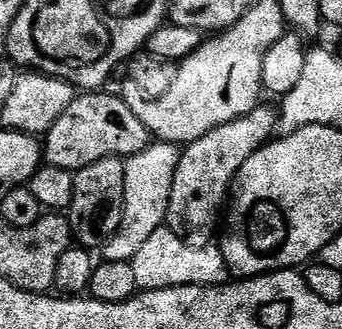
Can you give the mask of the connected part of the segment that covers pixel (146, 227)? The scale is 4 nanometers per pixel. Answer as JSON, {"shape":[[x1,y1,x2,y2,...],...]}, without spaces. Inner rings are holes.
{"shape":[[156,140,142,152,131,154,126,159,126,196,122,224,118,224,118,232,114,232,114,236,102,247,103,261,131,262,132,257,142,249,142,244,146,244,146,239,152,233,158,232,160,226,165,225,170,204,170,188,181,153,181,147,177,143]]}

